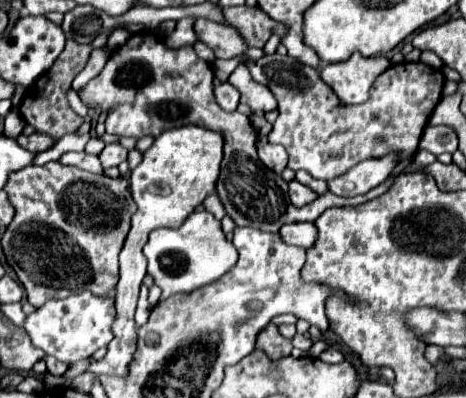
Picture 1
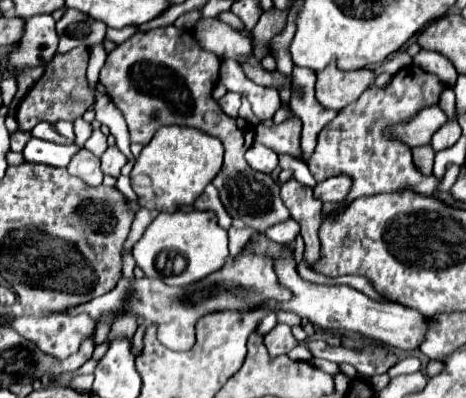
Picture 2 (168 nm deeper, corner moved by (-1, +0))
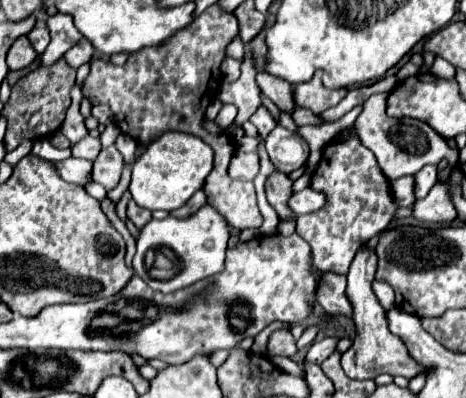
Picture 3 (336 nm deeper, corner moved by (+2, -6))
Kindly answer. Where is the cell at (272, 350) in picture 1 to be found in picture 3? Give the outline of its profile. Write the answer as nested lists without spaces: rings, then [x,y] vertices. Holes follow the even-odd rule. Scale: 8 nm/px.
[[[281,328],[269,336],[269,346],[267,346],[269,356],[293,356],[295,352],[297,346],[289,328]]]

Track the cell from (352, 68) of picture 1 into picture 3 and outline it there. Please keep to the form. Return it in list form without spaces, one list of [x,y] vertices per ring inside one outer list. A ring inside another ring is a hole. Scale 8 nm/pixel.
[[[315,72],[315,76],[309,82],[293,86],[293,102],[301,108],[309,108],[315,114],[321,114],[327,108],[339,104],[339,100],[345,94],[347,94],[345,88],[327,90],[321,82],[321,72]]]

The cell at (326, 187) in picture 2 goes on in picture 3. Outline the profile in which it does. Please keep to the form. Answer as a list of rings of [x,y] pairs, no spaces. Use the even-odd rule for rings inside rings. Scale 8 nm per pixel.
[[[305,188],[305,190],[301,190],[301,192],[297,192],[297,194],[293,194],[289,198],[289,208],[291,208],[291,212],[295,216],[315,212],[323,204],[325,204],[325,196],[321,196],[319,192],[315,192],[311,188]]]

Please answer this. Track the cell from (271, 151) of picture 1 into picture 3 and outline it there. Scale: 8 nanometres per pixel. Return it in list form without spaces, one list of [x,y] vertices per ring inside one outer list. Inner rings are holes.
[[[235,152],[229,162],[229,176],[233,180],[253,180],[259,172],[259,156],[257,152]]]

